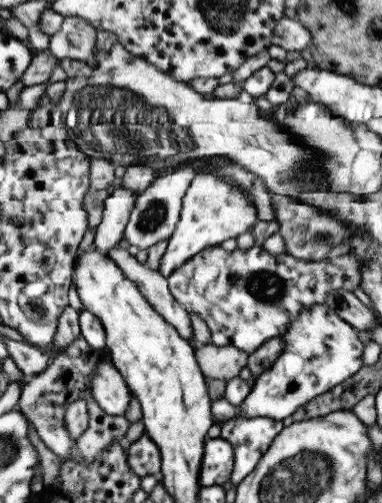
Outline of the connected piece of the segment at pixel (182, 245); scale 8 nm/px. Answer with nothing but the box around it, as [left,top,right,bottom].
[156,170,259,278]

